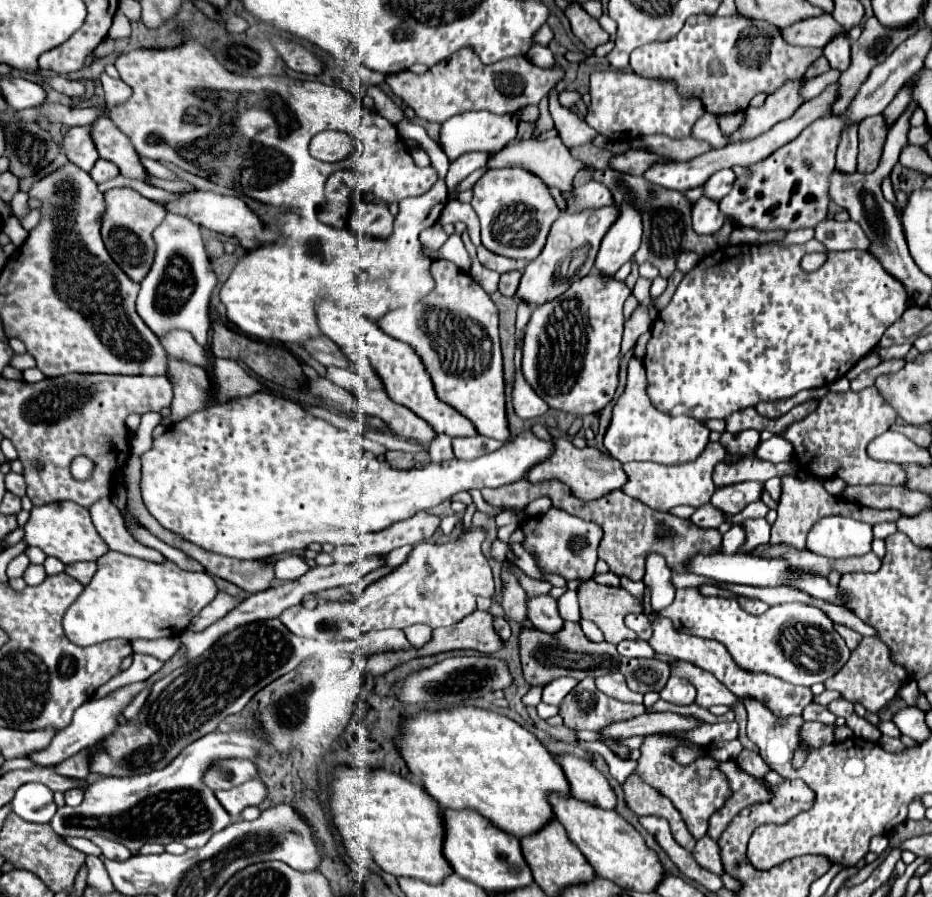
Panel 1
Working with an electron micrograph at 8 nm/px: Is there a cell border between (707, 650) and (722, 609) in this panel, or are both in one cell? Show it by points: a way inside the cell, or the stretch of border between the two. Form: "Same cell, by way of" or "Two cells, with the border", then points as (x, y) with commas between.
Two cells, with the border (674, 626), (680, 632), (703, 639), (719, 641), (720, 644), (724, 645), (724, 648), (727, 648), (735, 665), (742, 669)

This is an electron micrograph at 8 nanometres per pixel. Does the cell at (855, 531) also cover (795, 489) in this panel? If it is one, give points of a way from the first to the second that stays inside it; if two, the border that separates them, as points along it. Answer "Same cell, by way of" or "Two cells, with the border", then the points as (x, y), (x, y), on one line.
Two cells, with the border (806, 548), (806, 538), (808, 537), (808, 534), (811, 532), (813, 525), (815, 525), (817, 521), (823, 520), (825, 517), (848, 517), (874, 526)

